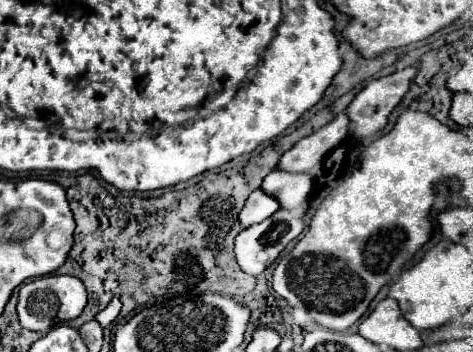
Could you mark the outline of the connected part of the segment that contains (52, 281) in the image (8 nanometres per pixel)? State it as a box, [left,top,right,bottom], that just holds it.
[17,276,87,332]

